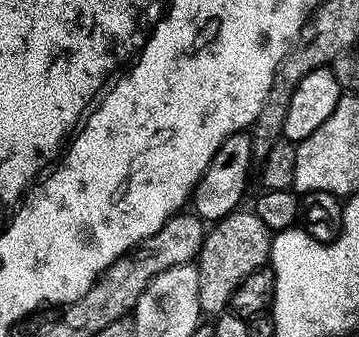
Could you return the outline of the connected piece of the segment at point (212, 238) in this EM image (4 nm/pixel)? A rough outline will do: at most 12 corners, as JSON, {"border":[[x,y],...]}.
{"border":[[231,212],[205,233],[196,259],[199,306],[222,314],[271,257],[254,212]]}

